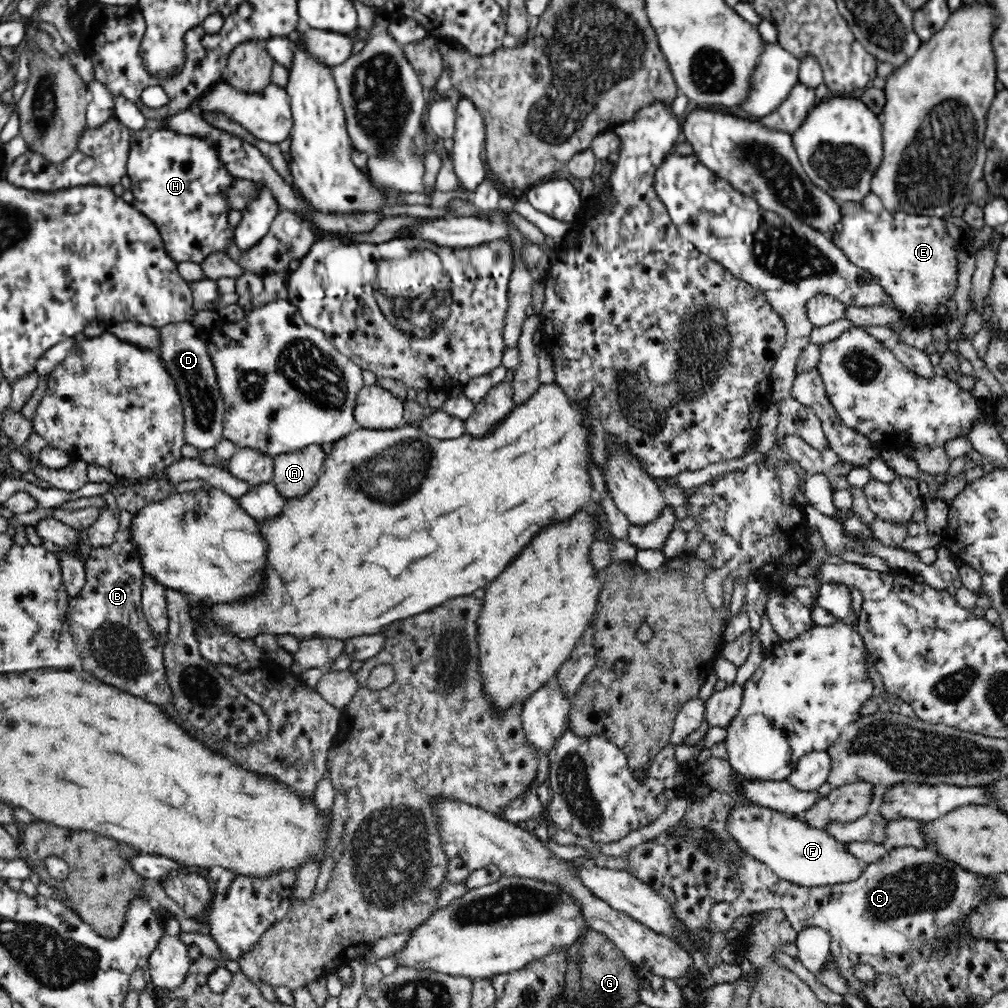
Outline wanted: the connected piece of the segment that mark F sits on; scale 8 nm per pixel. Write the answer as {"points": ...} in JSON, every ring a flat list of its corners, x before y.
{"points":[[743,803,731,807,726,832,740,849,762,862,778,878,800,886,834,886,854,882,864,872,858,859,846,848,846,843,810,826,803,818,765,806]]}

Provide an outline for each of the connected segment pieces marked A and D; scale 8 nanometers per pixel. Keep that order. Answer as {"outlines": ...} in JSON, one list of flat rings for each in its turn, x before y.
{"outlines":[[[310,444,302,450,287,451,274,456,273,479,280,496,298,498,316,484,322,472,326,453,321,445]],[[171,322,170,325,159,328,159,347,156,353,164,363,166,370,172,375,177,392,181,396,184,407,184,438,186,439,186,444,190,444,190,446,200,450,214,448,218,444,218,440,223,437,225,404,222,393,220,393,220,387,218,387,215,368,205,341,197,335,197,329,191,322]]]}

